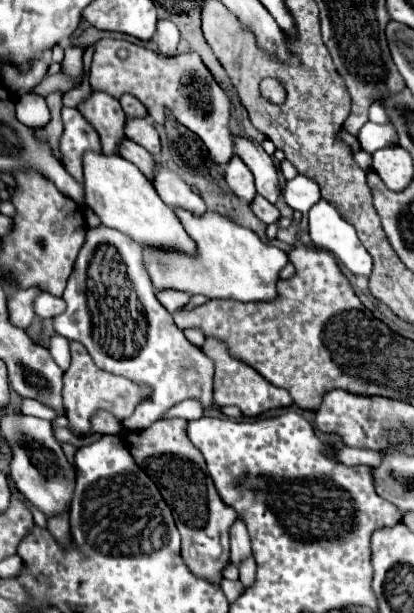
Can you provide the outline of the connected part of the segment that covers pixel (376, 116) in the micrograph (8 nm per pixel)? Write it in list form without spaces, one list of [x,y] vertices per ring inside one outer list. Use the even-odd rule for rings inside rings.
[[[374,102],[374,104],[370,106],[370,120],[376,122],[376,124],[392,124],[392,120],[390,120],[390,116],[386,114],[386,108],[384,108],[382,102]]]

